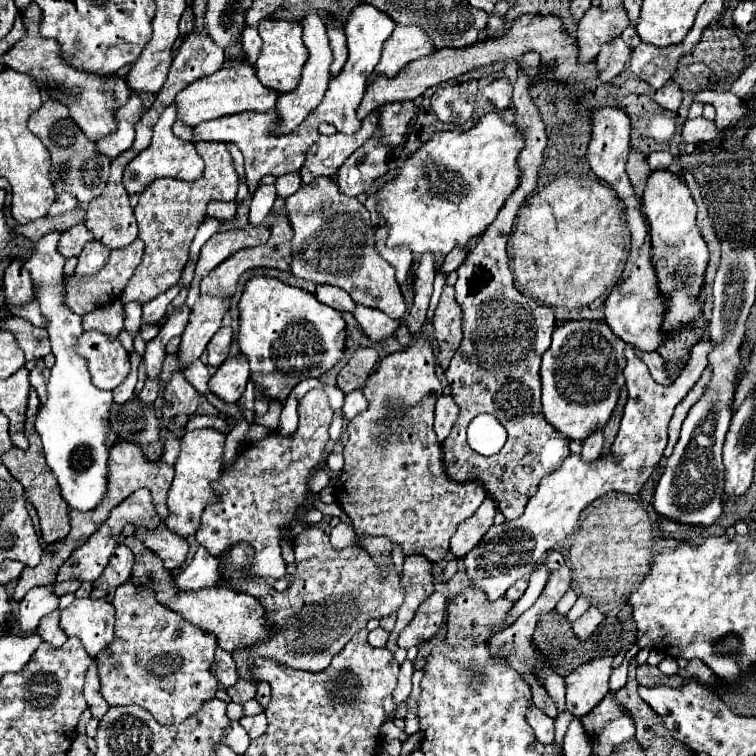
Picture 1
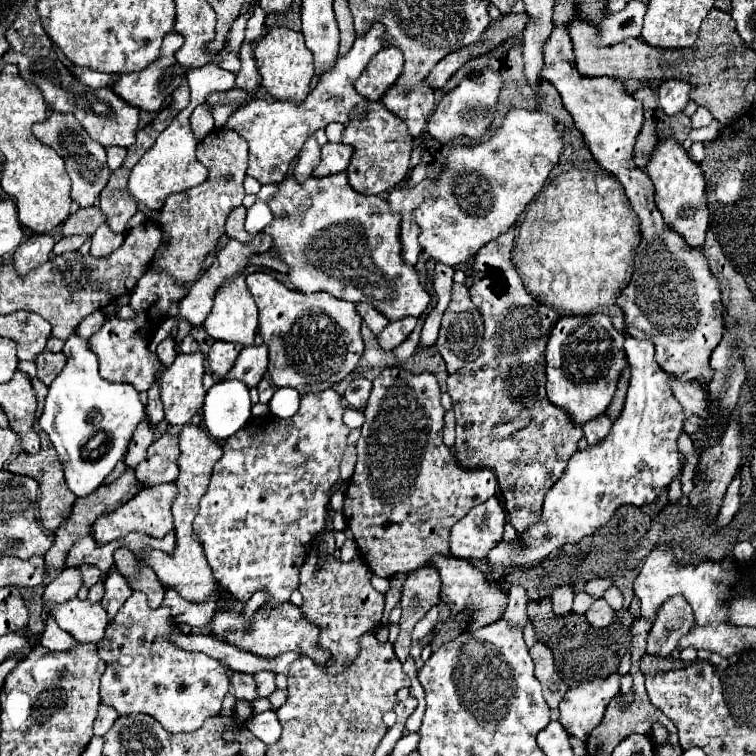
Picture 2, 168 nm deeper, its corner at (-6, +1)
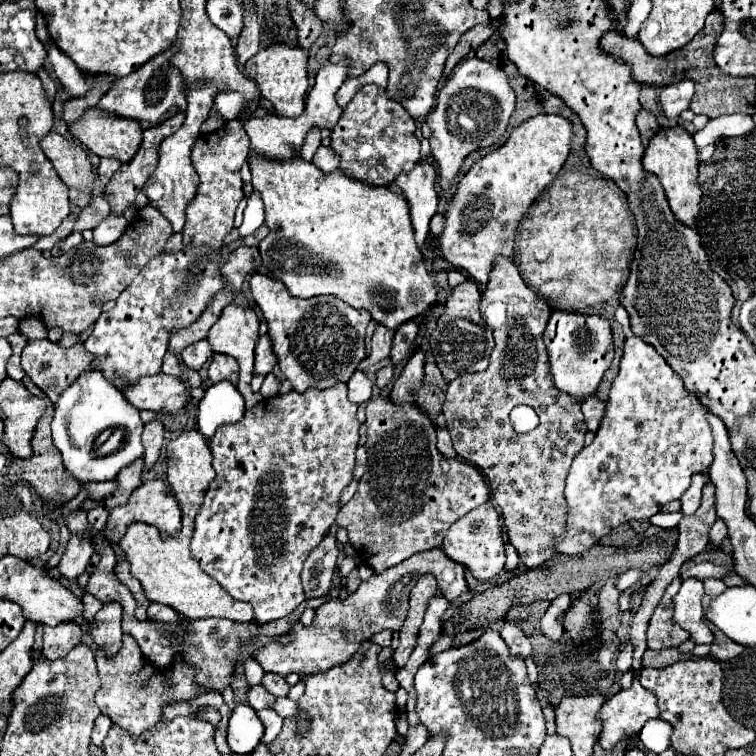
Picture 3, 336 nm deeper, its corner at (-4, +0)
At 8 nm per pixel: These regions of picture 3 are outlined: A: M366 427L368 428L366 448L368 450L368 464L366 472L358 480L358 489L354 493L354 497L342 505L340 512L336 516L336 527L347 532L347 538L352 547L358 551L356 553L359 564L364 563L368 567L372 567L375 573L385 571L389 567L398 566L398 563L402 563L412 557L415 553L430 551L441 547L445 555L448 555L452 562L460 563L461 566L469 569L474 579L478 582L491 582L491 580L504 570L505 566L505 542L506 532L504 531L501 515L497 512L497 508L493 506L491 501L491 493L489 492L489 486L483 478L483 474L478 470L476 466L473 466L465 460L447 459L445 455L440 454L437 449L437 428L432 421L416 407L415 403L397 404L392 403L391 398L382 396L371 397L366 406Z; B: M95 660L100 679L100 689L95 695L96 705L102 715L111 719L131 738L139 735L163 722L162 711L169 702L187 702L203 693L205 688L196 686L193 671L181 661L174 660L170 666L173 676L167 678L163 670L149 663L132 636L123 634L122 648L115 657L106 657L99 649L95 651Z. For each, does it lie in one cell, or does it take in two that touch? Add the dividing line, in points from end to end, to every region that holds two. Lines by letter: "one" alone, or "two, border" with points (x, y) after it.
A: two, border (490, 501), (483, 502), (458, 518), (447, 529), (441, 540), (441, 546)
B: one

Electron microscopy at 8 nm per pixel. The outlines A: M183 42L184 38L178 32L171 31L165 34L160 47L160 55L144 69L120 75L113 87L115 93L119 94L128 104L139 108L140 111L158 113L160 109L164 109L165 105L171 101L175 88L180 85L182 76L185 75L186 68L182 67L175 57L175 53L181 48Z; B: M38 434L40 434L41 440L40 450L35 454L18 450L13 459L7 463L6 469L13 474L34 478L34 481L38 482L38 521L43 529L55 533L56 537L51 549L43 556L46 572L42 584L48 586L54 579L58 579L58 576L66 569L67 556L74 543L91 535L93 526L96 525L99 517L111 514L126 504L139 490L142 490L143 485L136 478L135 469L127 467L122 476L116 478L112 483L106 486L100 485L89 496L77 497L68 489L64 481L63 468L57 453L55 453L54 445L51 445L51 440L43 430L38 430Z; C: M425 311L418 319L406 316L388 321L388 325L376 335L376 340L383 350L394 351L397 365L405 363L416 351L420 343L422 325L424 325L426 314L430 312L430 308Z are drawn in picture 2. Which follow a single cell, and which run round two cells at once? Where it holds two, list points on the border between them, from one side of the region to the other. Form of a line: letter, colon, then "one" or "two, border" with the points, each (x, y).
A: one
B: two, border (77, 497), (68, 517), (55, 533)
C: two, border (417, 319), (407, 336), (392, 350)

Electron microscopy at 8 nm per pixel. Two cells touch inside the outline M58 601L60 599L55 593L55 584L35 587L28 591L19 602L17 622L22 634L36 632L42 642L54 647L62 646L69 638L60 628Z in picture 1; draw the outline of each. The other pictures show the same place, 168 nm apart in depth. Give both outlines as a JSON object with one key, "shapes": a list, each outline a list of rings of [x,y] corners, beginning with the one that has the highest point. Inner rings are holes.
{"shapes":[[[[55,584],[35,587],[28,591],[19,603],[18,625],[22,634],[35,633],[45,615],[57,611],[60,599],[55,593]]],[[[53,611],[52,613],[45,615],[43,619],[40,620],[40,624],[36,628],[37,635],[40,635],[40,640],[54,647],[60,647],[67,641],[68,636],[59,624],[60,612]]]]}

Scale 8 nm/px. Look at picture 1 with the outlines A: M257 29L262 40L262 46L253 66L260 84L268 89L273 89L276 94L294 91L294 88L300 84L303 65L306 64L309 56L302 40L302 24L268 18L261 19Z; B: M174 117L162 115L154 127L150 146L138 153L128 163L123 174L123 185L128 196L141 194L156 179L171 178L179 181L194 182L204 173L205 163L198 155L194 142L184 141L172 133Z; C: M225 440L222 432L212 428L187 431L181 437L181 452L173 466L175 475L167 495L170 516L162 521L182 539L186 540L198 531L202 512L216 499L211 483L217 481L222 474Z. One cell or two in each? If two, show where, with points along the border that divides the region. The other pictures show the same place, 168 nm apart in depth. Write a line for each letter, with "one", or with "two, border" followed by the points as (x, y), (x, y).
A: one
B: one
C: one

